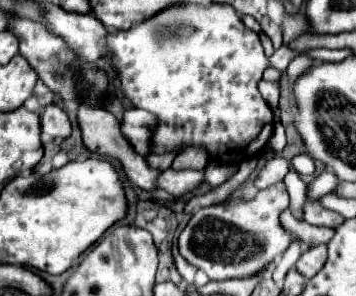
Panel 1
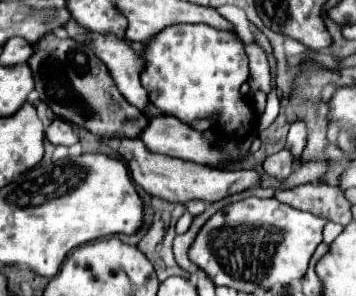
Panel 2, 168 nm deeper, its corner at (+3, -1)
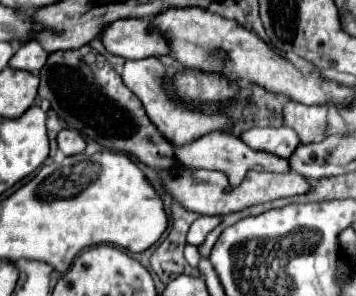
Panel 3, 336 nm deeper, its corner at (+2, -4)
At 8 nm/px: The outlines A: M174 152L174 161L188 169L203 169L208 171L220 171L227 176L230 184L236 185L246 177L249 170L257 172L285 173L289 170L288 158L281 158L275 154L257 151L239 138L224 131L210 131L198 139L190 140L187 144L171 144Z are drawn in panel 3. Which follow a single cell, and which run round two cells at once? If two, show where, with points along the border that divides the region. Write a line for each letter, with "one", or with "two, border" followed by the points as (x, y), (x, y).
A: one

